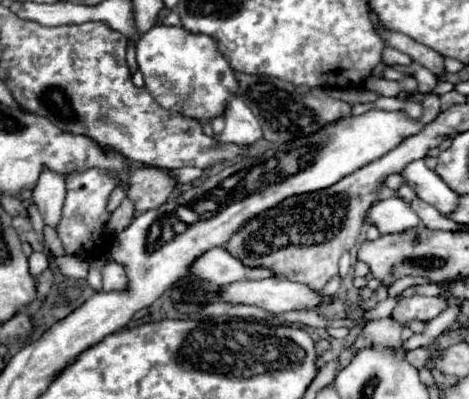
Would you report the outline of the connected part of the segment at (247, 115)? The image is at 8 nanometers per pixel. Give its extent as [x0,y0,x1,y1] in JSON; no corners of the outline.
[215,98,263,146]

